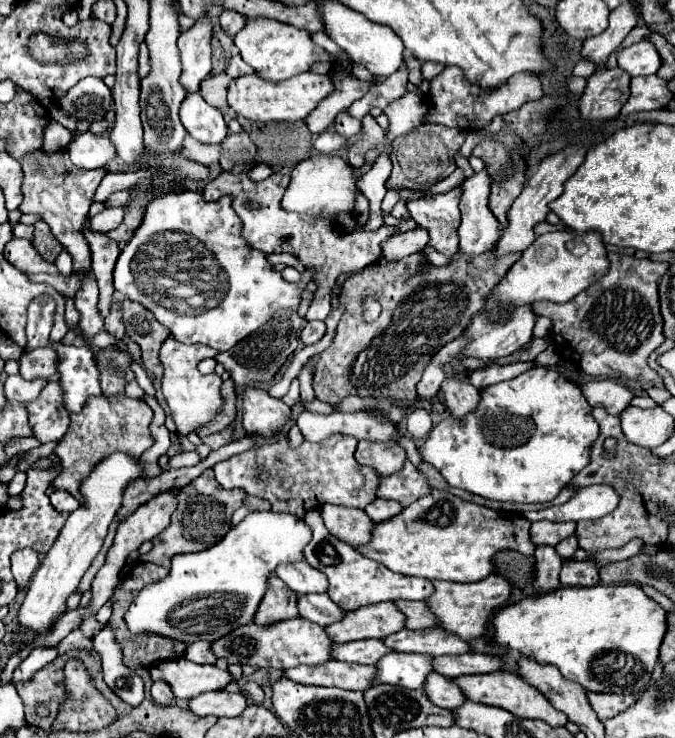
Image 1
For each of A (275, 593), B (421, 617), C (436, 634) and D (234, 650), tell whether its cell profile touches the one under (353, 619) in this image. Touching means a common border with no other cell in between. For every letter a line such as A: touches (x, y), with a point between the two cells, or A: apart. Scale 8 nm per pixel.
A: apart
B: touches (400, 612)
C: touches (392, 633)
D: touches (328, 635)

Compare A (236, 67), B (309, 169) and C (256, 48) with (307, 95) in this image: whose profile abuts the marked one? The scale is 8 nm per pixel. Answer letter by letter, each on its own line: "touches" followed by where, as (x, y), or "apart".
A: touches (242, 75)
B: apart
C: touches (282, 79)

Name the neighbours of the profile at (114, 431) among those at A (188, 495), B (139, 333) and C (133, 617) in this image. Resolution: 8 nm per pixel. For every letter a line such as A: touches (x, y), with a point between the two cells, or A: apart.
A: apart
B: apart
C: apart

